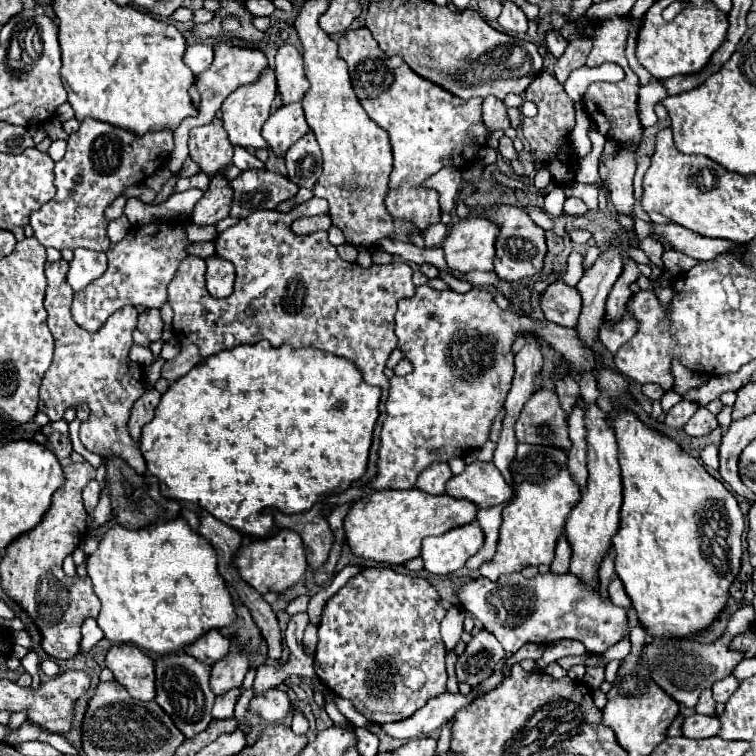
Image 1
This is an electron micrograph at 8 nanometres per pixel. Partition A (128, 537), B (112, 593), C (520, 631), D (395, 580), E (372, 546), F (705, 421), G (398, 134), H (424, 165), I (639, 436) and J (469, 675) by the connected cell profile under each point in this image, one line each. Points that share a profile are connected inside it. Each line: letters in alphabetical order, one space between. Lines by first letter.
A B
C
D
E
F
G H
I
J

